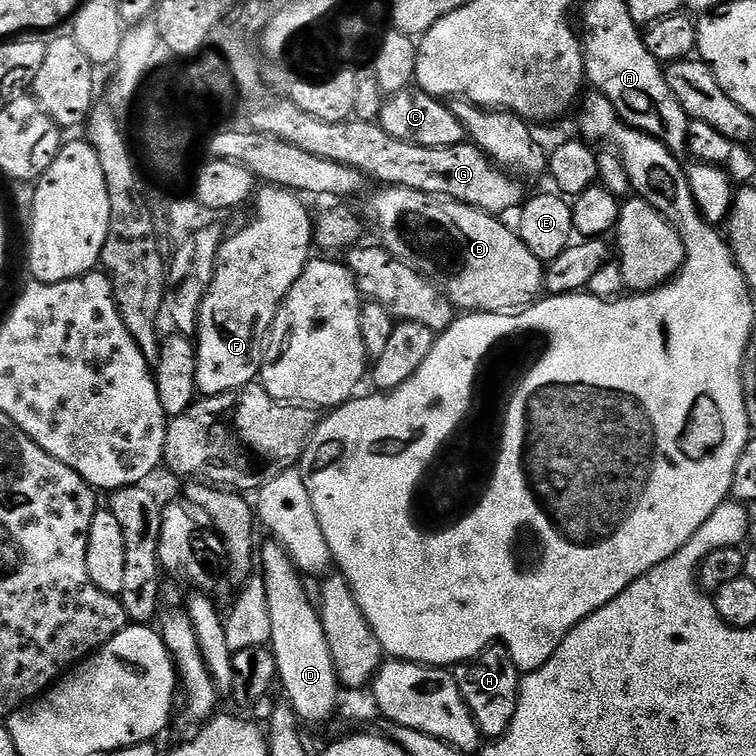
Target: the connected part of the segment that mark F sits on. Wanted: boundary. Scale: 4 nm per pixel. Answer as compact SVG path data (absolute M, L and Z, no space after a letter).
M261 187L255 193L256 209L248 224L233 236L223 237L216 273L202 302L194 337L196 390L201 397L247 388L259 377L264 346L280 304L314 256L314 216L303 202L286 188Z

